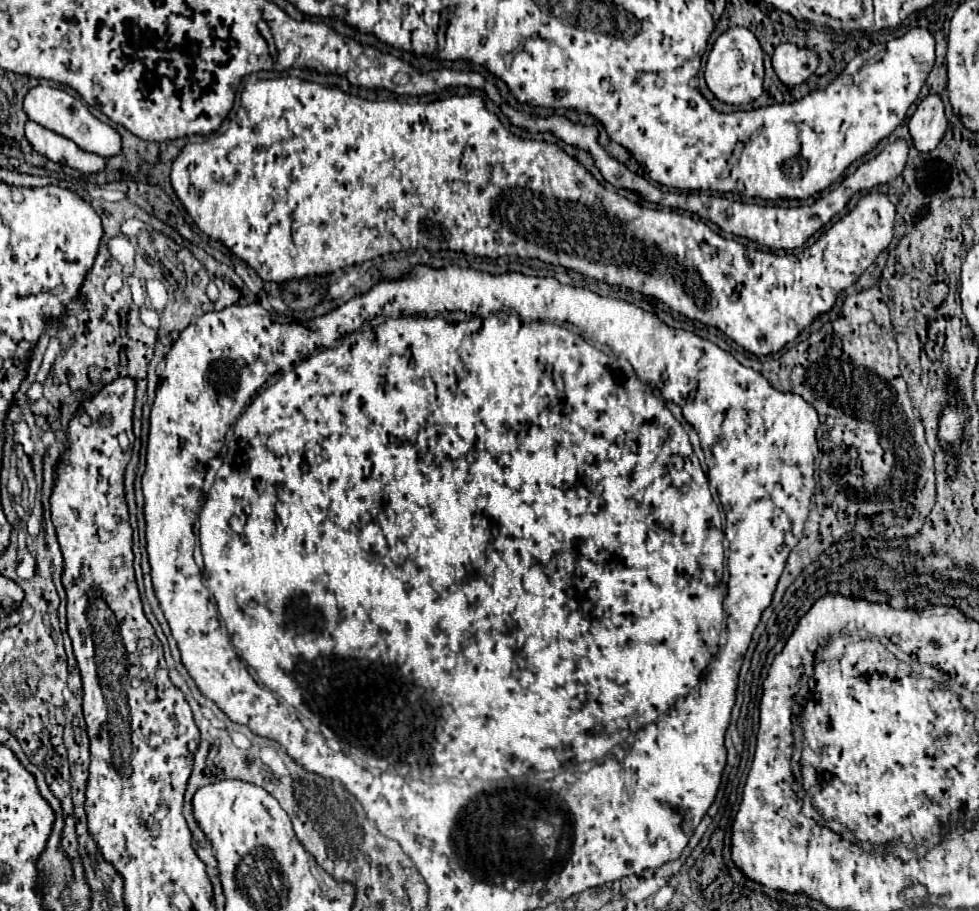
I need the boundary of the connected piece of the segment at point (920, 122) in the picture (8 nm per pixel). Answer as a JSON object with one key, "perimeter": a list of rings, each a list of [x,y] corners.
{"perimeter":[[[929,94],[919,102],[915,114],[909,120],[909,132],[919,152],[931,152],[937,148],[947,132],[947,116],[941,96]]]}

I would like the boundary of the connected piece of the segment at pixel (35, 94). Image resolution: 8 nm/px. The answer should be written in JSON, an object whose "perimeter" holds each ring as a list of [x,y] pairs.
{"perimeter":[[[35,86],[27,92],[27,96],[23,100],[23,110],[29,116],[29,120],[33,120],[33,122],[37,122],[37,124],[41,124],[41,126],[45,126],[45,128],[69,138],[69,140],[73,140],[79,148],[83,148],[87,152],[109,158],[109,156],[119,154],[119,150],[121,150],[119,134],[111,126],[97,120],[81,104],[81,100],[73,98],[65,90],[59,90],[59,88],[53,88],[53,86]]]}

